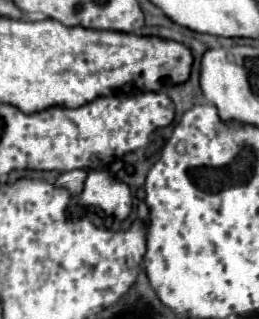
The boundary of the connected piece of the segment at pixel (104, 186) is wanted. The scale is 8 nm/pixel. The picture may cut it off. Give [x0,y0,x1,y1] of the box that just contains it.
[68,170,132,220]

